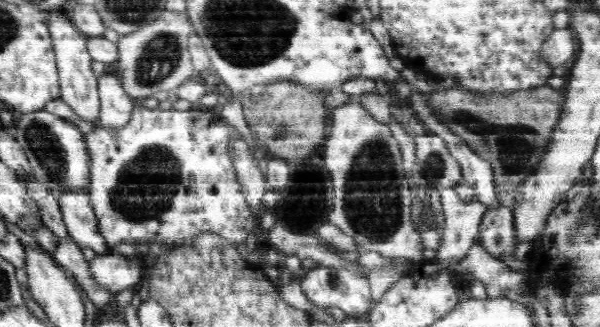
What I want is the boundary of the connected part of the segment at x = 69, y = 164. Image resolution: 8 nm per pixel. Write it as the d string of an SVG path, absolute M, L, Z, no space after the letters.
M46 110L20 114L16 121L16 141L26 153L36 180L53 193L53 197L60 199L66 192L89 195L91 159L85 135L72 122Z

